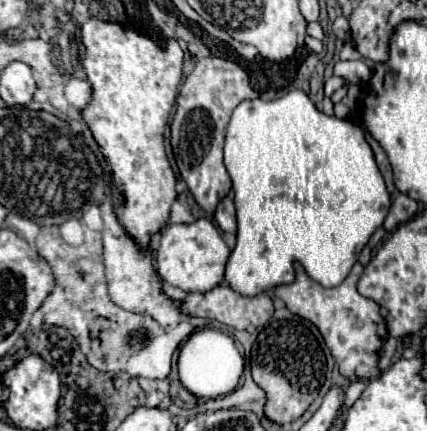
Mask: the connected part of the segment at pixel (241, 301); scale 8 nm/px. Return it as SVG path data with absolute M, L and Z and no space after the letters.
M220 284L208 292L192 292L188 294L188 298L182 302L182 310L194 316L202 316L202 318L212 318L218 320L222 324L228 324L236 330L246 330L250 324L252 326L264 326L270 316L274 314L274 306L272 306L272 298L262 292L256 296L242 296L238 292L234 292L230 286Z

